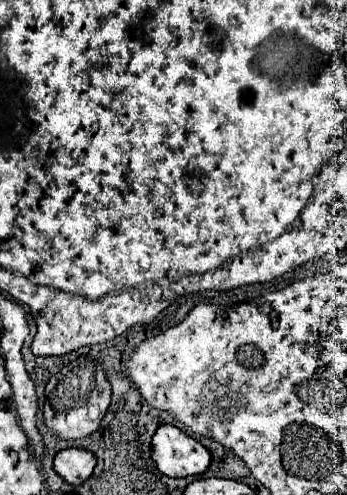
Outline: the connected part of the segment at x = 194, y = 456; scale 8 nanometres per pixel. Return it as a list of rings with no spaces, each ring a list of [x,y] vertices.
[[[162,424],[152,438],[152,458],[170,478],[202,474],[210,466],[210,452],[176,426]]]

